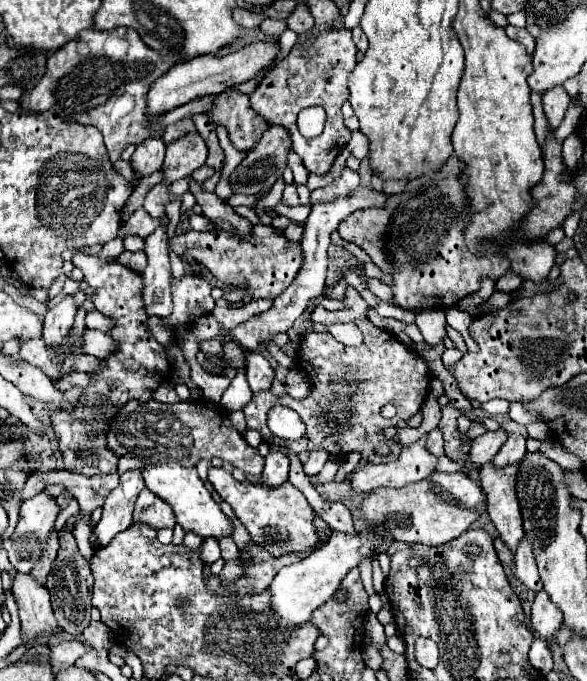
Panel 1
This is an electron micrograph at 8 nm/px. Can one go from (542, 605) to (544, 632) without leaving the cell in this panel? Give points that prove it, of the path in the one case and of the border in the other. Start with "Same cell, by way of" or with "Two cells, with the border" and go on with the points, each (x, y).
Same cell, by way of (545, 618)

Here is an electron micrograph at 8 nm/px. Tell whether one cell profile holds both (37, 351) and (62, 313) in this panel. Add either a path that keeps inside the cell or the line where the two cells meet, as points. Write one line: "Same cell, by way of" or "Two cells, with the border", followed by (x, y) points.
Two cells, with the border (42, 336), (47, 346), (50, 346), (51, 348), (58, 348), (62, 346), (64, 337), (66, 337), (67, 334), (69, 334)

